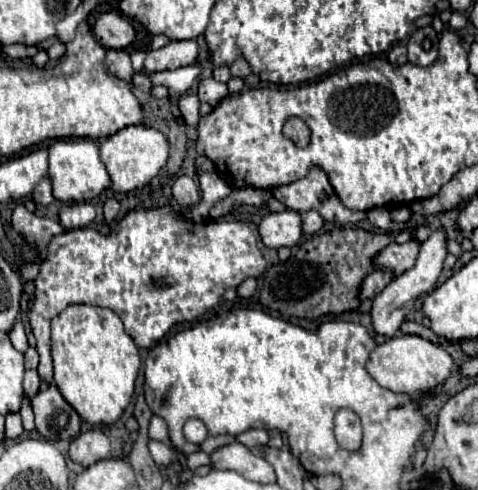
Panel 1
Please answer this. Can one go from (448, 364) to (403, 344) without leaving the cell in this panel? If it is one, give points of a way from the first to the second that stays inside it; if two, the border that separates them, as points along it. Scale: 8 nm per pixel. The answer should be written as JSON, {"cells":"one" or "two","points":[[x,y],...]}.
{"cells":"one","points":[[447,363]]}

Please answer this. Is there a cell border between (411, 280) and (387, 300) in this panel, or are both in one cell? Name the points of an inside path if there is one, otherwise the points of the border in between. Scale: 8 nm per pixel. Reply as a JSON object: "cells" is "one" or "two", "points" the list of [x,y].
{"cells":"one","points":[[397,288]]}

